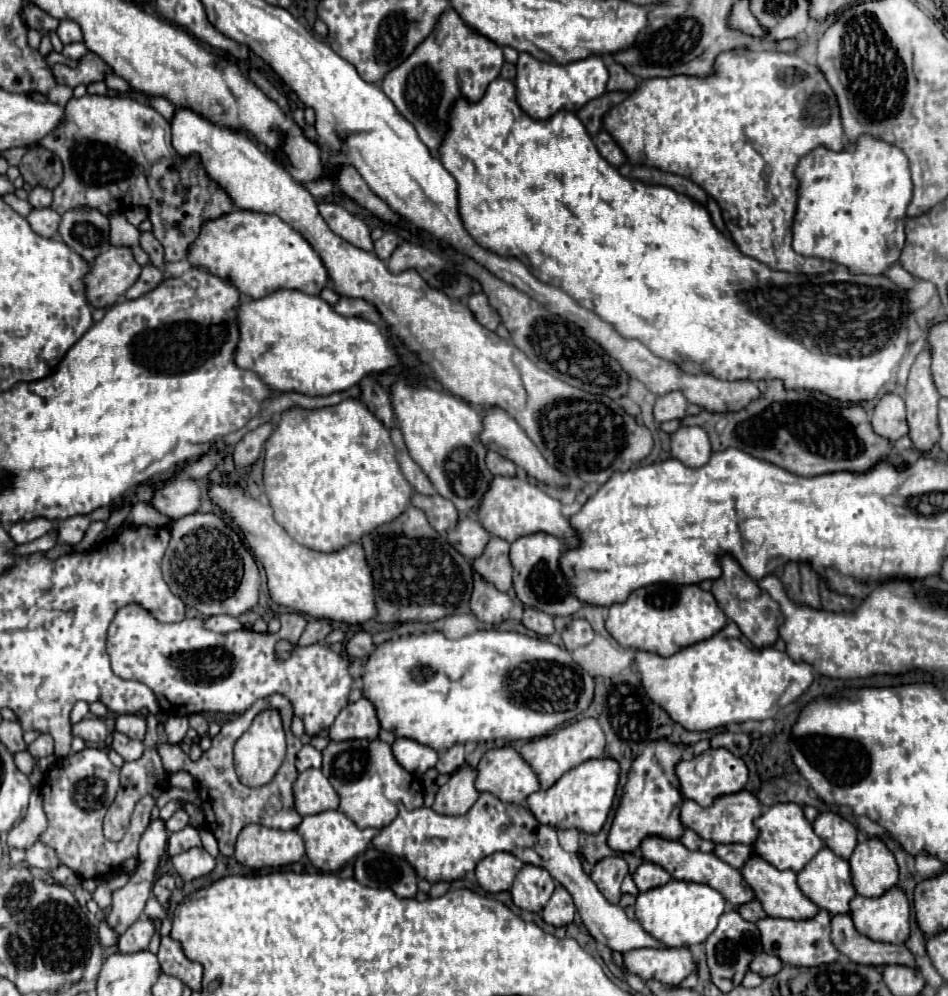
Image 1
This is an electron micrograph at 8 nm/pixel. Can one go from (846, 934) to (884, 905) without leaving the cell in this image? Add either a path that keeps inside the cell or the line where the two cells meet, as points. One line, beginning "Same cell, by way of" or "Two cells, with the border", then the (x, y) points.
Two cells, with the border (850, 914), (855, 928), (863, 936), (867, 936), (867, 938), (875, 940), (875, 942), (905, 945)

